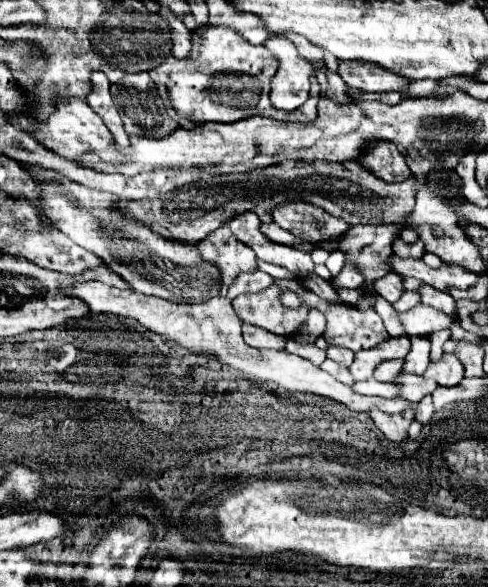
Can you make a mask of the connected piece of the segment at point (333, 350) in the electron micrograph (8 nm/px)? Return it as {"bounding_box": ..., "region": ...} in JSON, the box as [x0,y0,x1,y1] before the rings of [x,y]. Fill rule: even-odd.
{"bounding_box":[326,345,354,368],"region":[[[330,345],[326,353],[328,358],[347,368],[354,361],[354,352],[342,346]]]}

